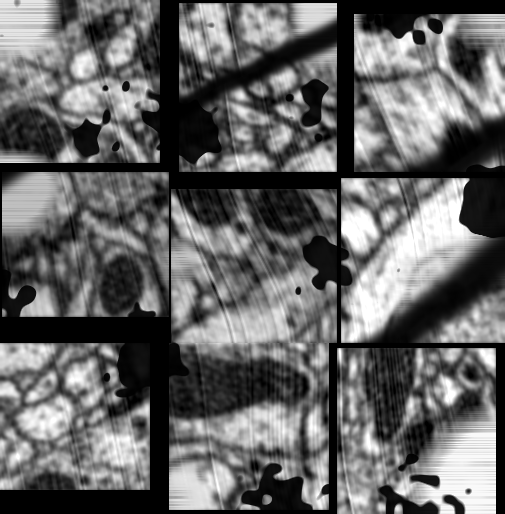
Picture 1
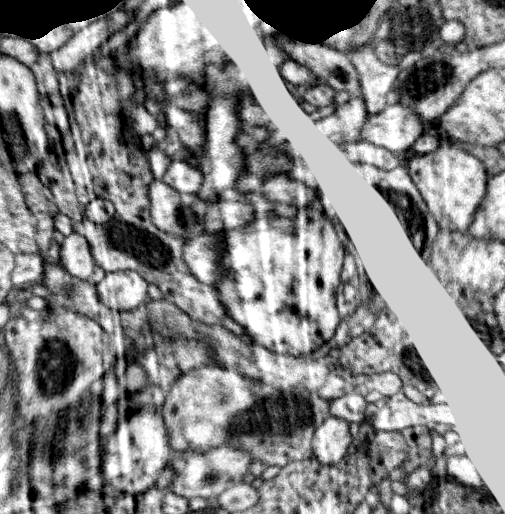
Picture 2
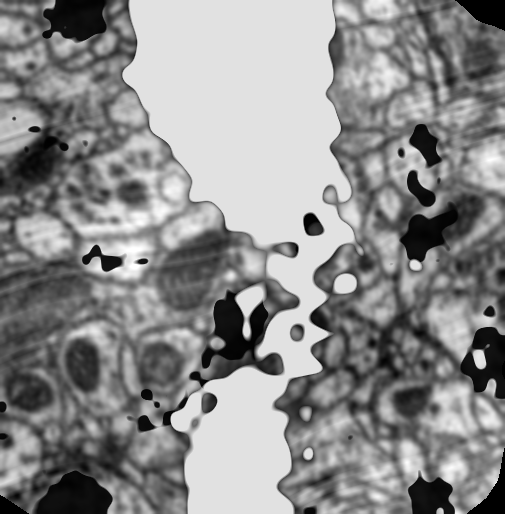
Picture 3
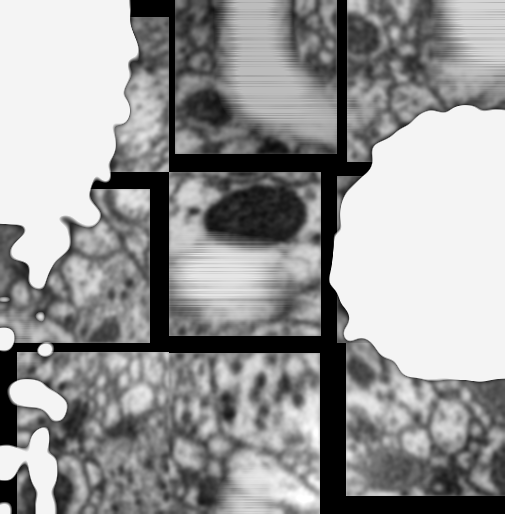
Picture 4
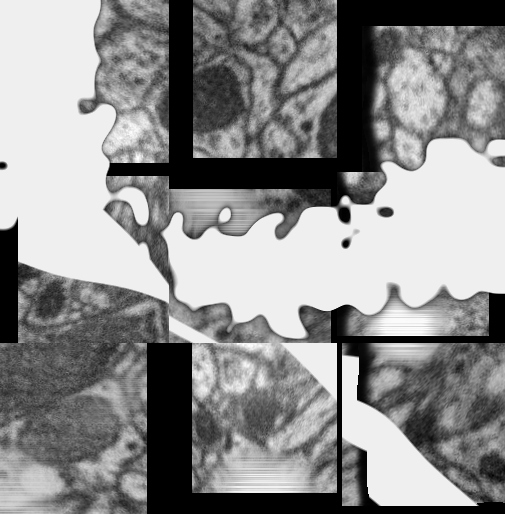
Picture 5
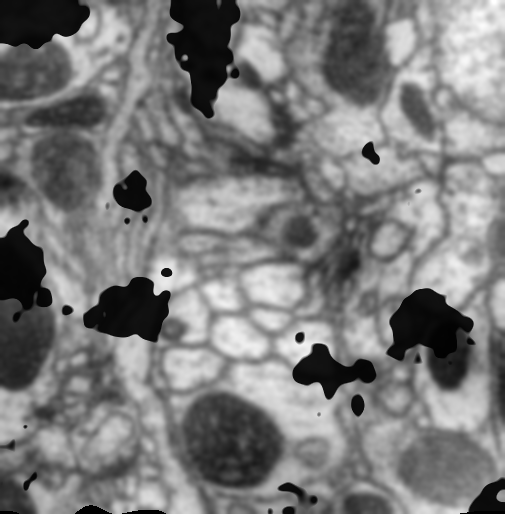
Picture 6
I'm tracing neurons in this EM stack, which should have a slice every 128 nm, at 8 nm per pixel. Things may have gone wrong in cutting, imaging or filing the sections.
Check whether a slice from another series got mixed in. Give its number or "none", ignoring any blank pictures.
6

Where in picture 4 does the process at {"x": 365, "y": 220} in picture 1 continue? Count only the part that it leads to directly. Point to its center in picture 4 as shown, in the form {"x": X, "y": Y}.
{"x": 449, "y": 428}

